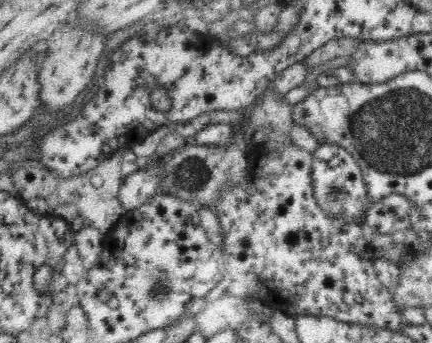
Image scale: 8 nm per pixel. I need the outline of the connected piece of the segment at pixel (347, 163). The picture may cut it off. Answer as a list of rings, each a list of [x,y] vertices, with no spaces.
[[[328,142],[319,145],[313,154],[312,180],[315,199],[325,213],[358,222],[359,215],[367,207],[367,190],[363,184],[361,168],[349,151],[341,145]]]

